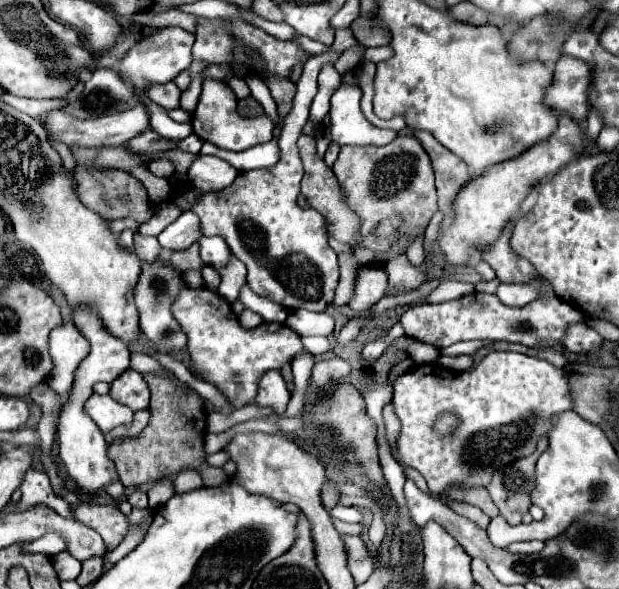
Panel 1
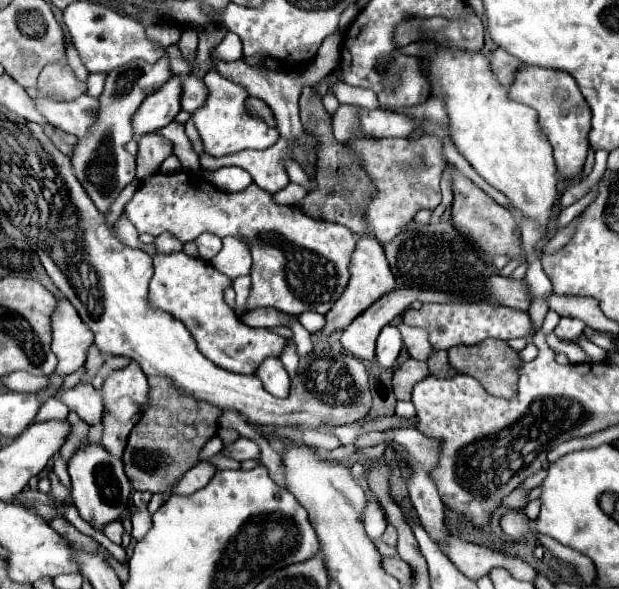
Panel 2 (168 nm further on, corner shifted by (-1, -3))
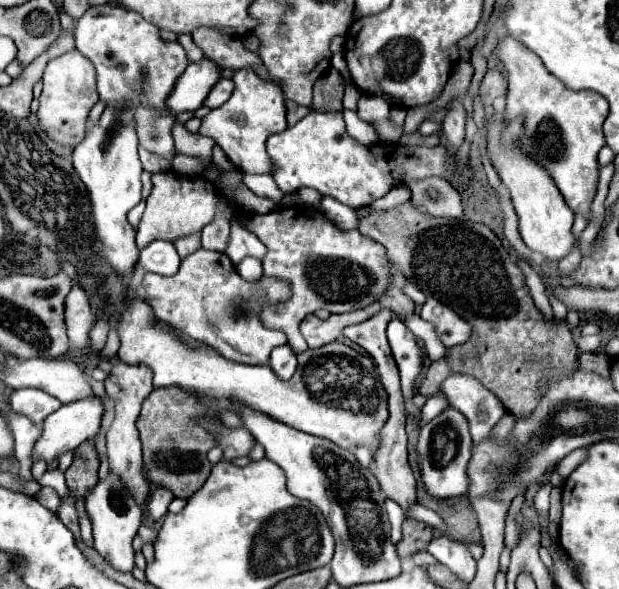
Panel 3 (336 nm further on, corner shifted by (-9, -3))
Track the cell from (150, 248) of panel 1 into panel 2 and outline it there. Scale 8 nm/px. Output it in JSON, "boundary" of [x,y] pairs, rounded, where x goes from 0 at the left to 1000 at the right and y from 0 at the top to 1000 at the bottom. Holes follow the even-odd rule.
{"boundary":[[[202,365],[183,382],[183,392],[189,396],[189,402],[192,402],[202,416],[208,416],[208,419],[215,419],[215,423],[228,423],[228,426],[234,426],[234,430],[241,430],[241,433],[250,433],[250,419],[247,419],[247,416],[234,416],[234,413],[225,409],[221,389],[215,385],[215,379],[212,379]]]}

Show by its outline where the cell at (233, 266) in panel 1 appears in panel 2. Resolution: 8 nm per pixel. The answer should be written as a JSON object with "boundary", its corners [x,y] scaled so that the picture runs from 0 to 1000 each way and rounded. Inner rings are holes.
{"boundary":[[[363,402],[360,406],[360,423],[354,426],[351,436],[341,440],[341,450],[367,467],[373,477],[380,477],[389,467],[402,467],[405,453],[405,433],[399,413],[380,406],[380,402]]]}

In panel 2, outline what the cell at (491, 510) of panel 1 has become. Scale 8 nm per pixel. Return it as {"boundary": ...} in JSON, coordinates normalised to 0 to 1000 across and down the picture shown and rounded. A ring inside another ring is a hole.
{"boundary":[[[832,830],[824,840],[814,844],[809,856],[824,864],[843,864],[851,857],[851,842],[855,835],[842,834],[842,830]]]}

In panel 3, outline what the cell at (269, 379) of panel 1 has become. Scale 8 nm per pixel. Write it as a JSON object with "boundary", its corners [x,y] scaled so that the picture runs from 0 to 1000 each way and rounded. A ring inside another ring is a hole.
{"boundary":[[[454,586],[447,593],[441,593],[438,599],[438,613],[435,620],[441,623],[441,630],[451,637],[451,643],[470,643],[470,637],[477,633],[480,626],[480,610],[477,610],[477,599],[467,586]]]}

